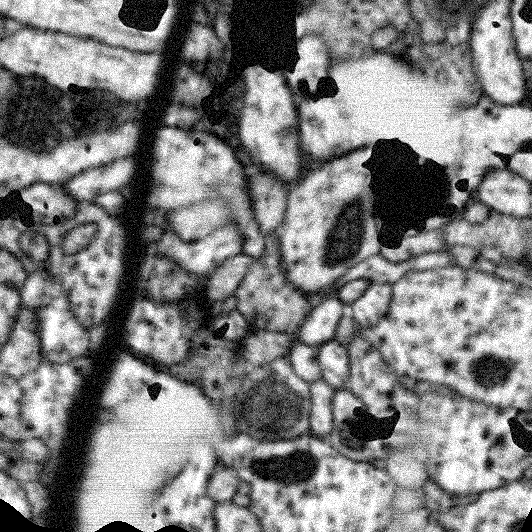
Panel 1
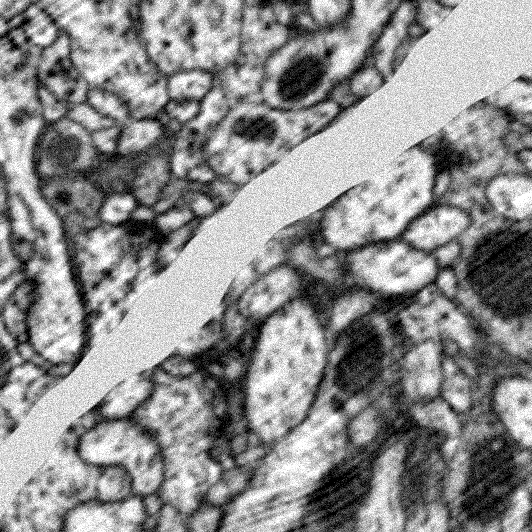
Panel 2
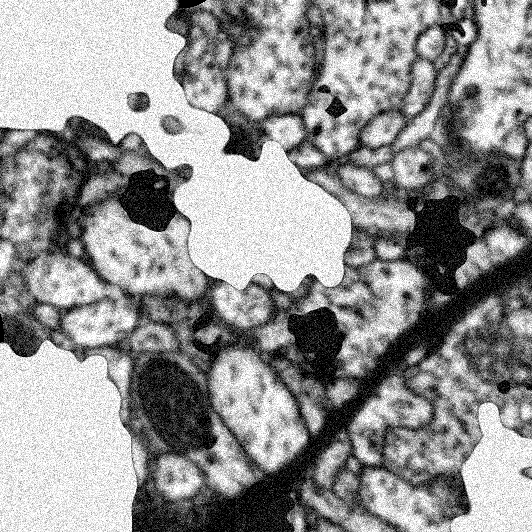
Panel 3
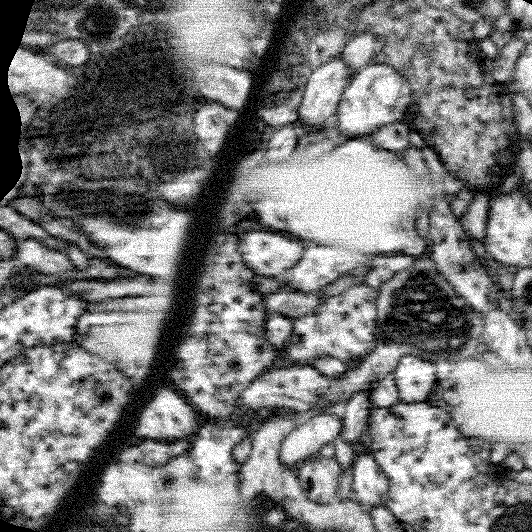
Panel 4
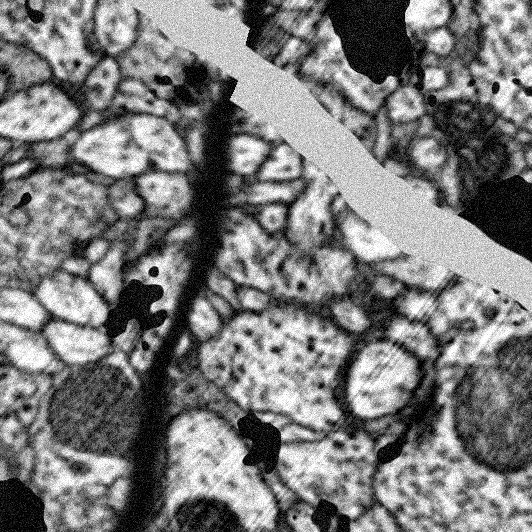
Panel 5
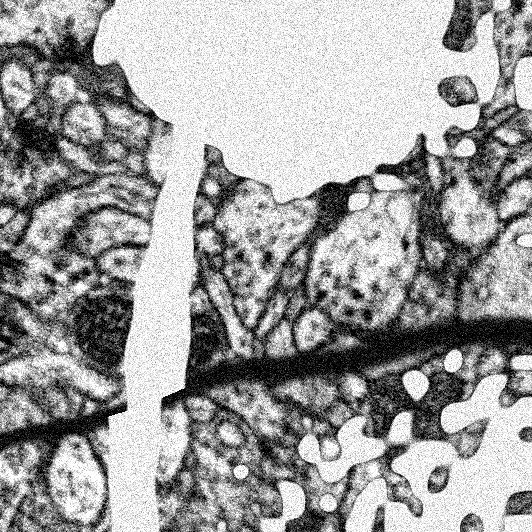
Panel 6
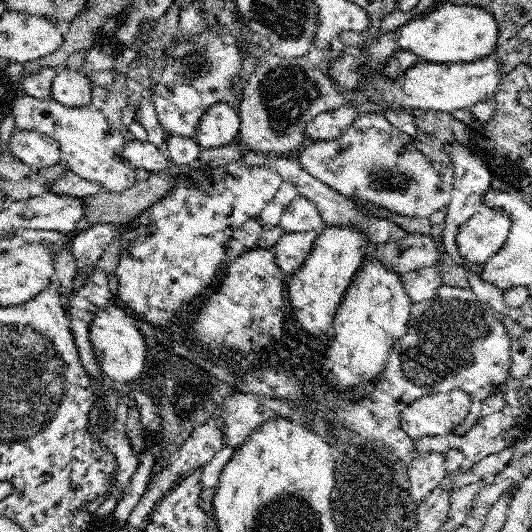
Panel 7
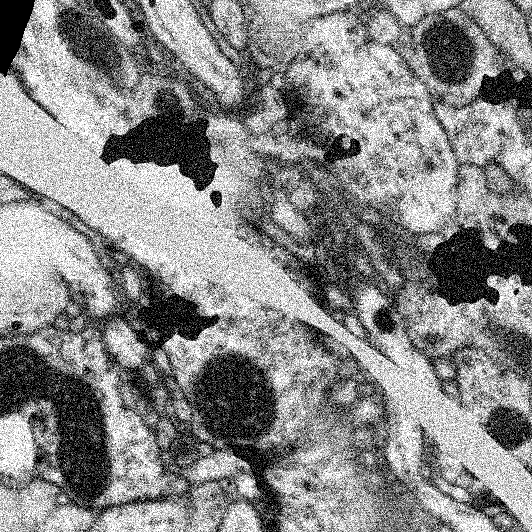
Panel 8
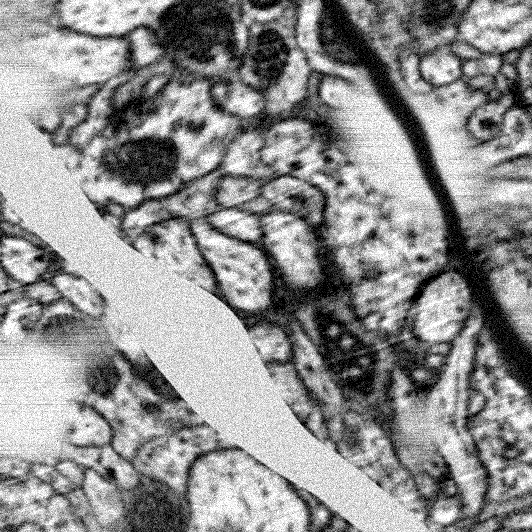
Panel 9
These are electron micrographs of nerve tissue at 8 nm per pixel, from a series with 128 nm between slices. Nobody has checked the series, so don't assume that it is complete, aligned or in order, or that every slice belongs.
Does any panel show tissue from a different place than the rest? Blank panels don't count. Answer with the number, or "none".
8

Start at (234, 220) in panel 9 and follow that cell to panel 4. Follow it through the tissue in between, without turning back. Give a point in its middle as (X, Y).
(267, 253)

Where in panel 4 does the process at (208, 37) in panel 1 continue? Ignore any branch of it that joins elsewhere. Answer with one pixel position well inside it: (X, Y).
(231, 88)

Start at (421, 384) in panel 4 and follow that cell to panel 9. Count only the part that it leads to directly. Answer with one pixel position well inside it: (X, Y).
(335, 92)

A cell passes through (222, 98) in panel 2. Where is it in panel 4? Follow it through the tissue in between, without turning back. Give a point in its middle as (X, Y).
(341, 329)

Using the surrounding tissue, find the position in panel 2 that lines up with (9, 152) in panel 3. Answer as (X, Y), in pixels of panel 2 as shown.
(493, 107)

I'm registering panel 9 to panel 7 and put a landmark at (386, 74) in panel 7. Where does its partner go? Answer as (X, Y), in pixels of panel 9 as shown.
(172, 36)

